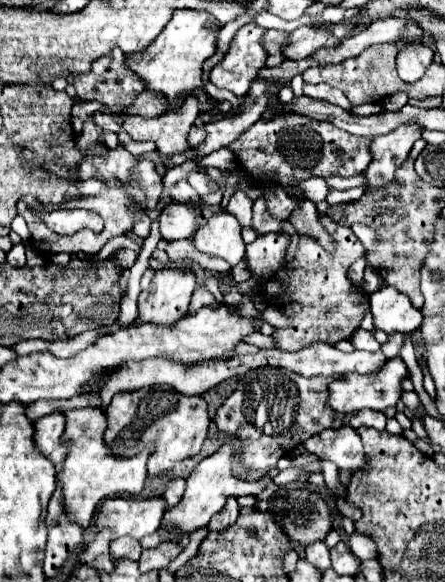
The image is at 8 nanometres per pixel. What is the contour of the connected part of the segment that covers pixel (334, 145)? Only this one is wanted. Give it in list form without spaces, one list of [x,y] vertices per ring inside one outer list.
[[[275,114],[269,120],[259,118],[249,130],[245,130],[235,142],[231,142],[229,150],[235,154],[239,166],[249,178],[263,182],[265,178],[275,176],[279,186],[295,190],[299,182],[313,176],[349,178],[361,174],[371,162],[369,144],[371,138],[347,134],[331,122],[307,118],[301,114]]]

